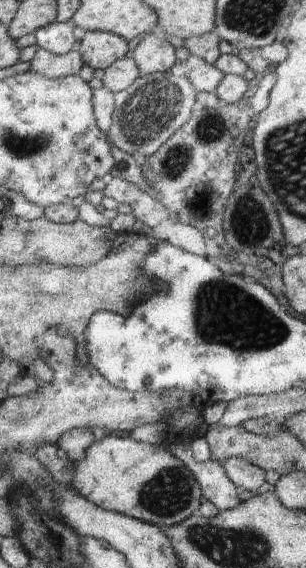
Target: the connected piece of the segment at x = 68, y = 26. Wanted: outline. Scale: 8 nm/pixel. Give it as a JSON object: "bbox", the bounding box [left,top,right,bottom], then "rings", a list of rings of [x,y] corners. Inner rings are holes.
{"bbox":[36,22,76,55],"rings":[[[57,22],[36,31],[36,47],[46,49],[56,55],[72,52],[76,45],[73,22]]]}

